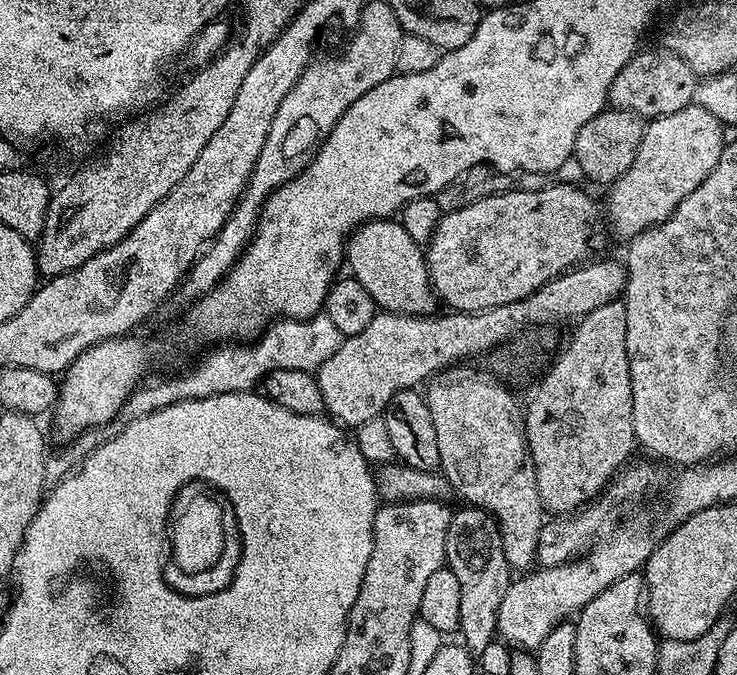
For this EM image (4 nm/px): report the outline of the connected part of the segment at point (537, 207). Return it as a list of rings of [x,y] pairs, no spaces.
[[[548,182],[540,190],[509,190],[499,192],[496,195],[483,197],[474,201],[468,206],[463,206],[460,210],[445,212],[440,217],[438,226],[432,235],[432,241],[426,245],[426,259],[428,261],[428,277],[432,279],[432,288],[435,290],[437,297],[444,300],[449,305],[449,309],[457,312],[481,312],[490,310],[494,306],[506,306],[506,302],[518,302],[526,298],[534,290],[538,290],[546,282],[550,282],[556,276],[561,276],[564,272],[569,271],[581,262],[589,259],[588,251],[592,248],[592,239],[596,236],[596,223],[602,220],[602,208],[596,205],[596,200],[588,192],[583,192],[583,187],[576,184],[561,182]]]

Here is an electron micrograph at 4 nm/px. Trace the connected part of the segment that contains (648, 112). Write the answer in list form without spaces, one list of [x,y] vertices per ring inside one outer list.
[[[667,50],[661,52],[637,51],[636,55],[618,70],[618,78],[610,82],[608,104],[632,112],[641,118],[674,114],[674,110],[682,110],[692,103],[692,95],[698,83],[694,70],[678,54]]]

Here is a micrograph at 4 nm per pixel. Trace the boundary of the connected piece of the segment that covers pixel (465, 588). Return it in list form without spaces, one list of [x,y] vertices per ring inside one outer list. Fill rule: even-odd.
[[[457,507],[453,511],[446,530],[444,559],[454,578],[458,578],[458,590],[462,593],[458,614],[459,639],[469,652],[479,654],[497,639],[498,606],[502,606],[502,598],[510,583],[510,566],[506,562],[502,534],[495,518],[481,508],[460,507],[464,508]]]

